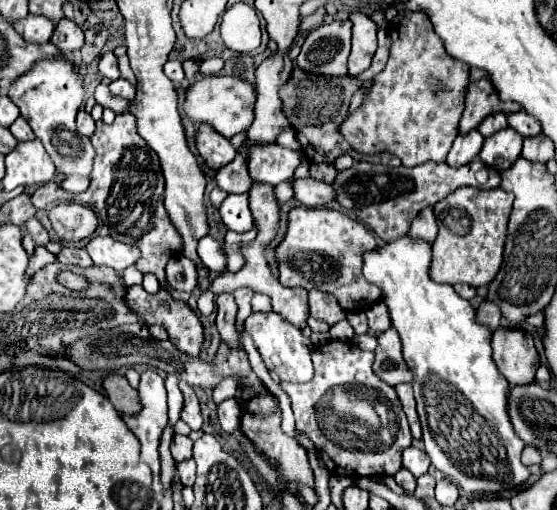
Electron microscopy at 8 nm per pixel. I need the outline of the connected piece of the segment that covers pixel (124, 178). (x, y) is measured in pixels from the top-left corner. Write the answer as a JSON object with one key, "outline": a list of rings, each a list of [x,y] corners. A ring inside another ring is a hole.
{"outline":[[[130,111],[118,113],[111,125],[103,121],[96,124],[96,131],[90,137],[96,151],[94,167],[90,173],[90,187],[74,195],[54,189],[54,181],[50,181],[32,193],[32,205],[36,205],[36,209],[48,209],[48,205],[56,205],[62,201],[88,205],[110,229],[110,237],[136,245],[140,249],[142,257],[136,261],[138,271],[154,273],[158,281],[166,285],[164,267],[174,255],[182,251],[182,237],[164,209],[164,177],[158,155],[138,135],[136,119]]]}

